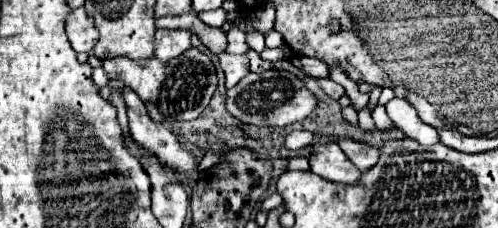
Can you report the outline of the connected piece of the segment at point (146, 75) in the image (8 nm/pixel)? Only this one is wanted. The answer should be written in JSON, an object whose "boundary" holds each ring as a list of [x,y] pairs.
{"boundary":[[[190,46],[186,54],[180,54],[180,58],[172,58],[166,64],[162,64],[158,58],[150,58],[144,66],[140,66],[140,62],[132,58],[112,58],[104,60],[102,68],[110,80],[120,78],[128,88],[132,88],[140,96],[152,120],[168,124],[198,118],[212,100],[212,94],[218,86],[214,64],[204,52],[194,46]]]}

